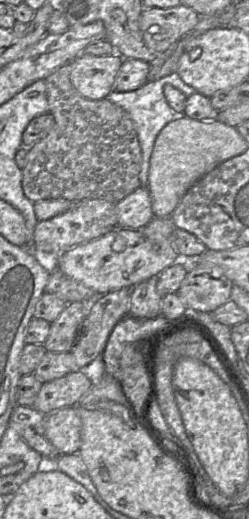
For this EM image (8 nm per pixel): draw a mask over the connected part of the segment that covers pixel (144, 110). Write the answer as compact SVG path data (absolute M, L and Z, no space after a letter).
M173 72L158 80L148 81L144 85L133 91L127 92L112 91L105 98L123 108L129 114L130 118L134 123L142 153L141 171L139 174L141 187L147 187L148 184L150 157L158 134L165 127L165 125L167 125L169 122L171 122L177 117L177 115L169 106L164 96L163 88L166 84L170 84L175 88L177 88L178 90L182 91L185 94L185 96L190 96L196 92L196 90L192 86L186 84L181 79L178 73Z

